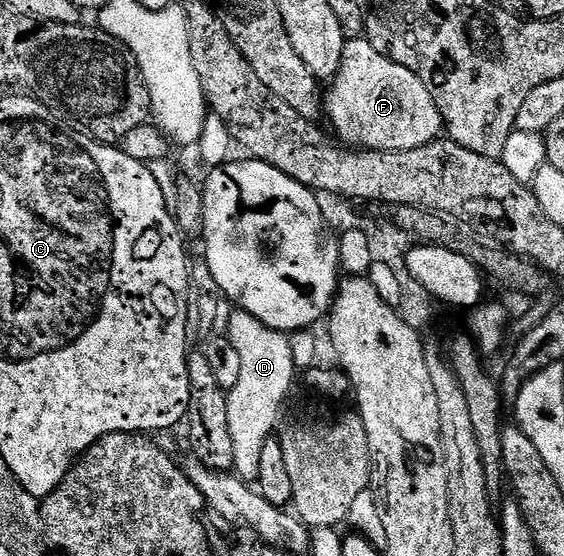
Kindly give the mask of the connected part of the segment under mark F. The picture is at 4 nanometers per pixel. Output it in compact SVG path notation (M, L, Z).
M365 37L346 40L340 69L324 91L324 115L343 144L368 151L420 149L444 131L442 114L424 81L404 65L384 57Z

